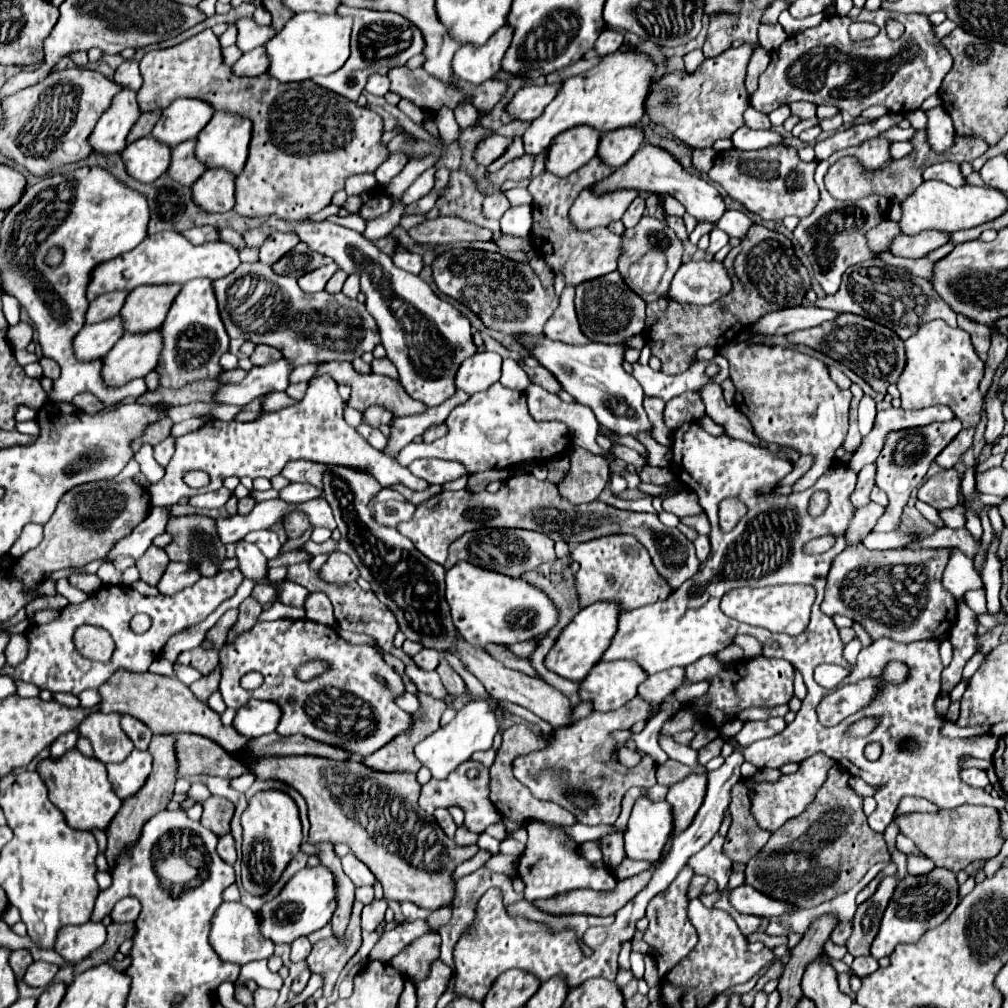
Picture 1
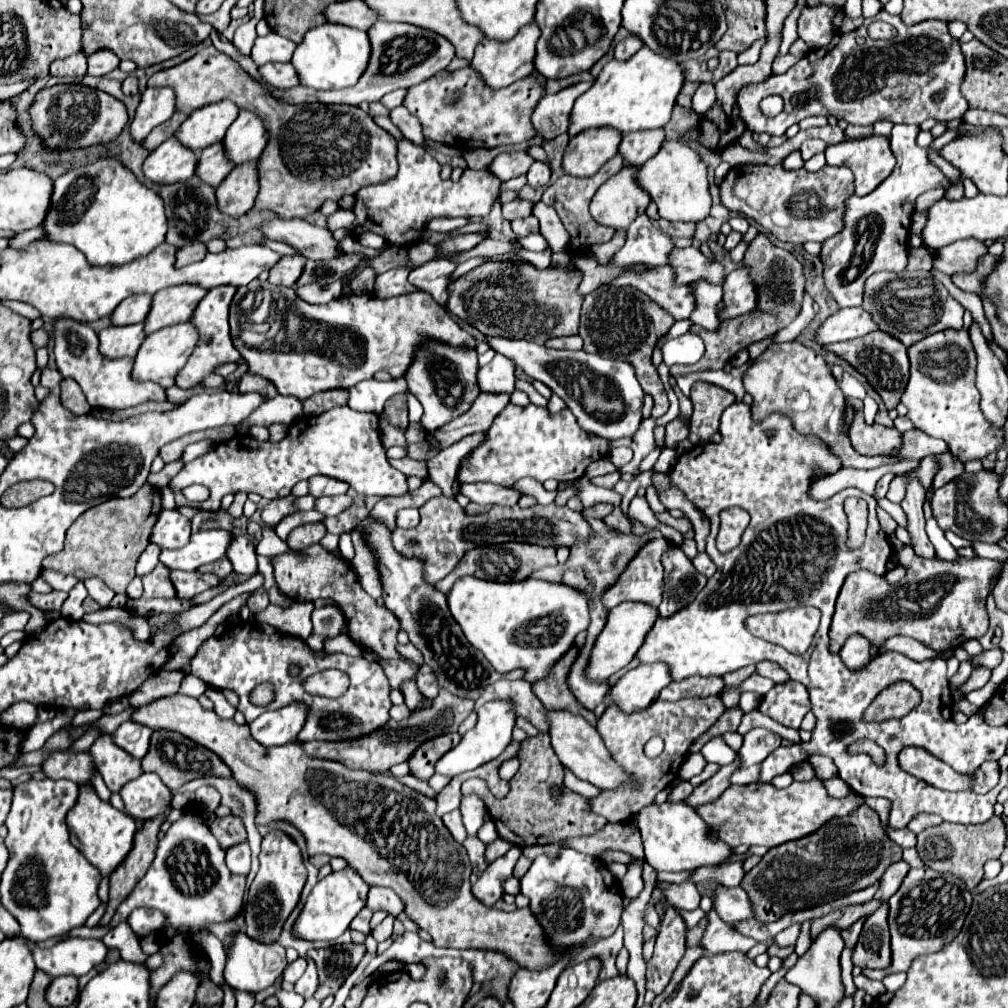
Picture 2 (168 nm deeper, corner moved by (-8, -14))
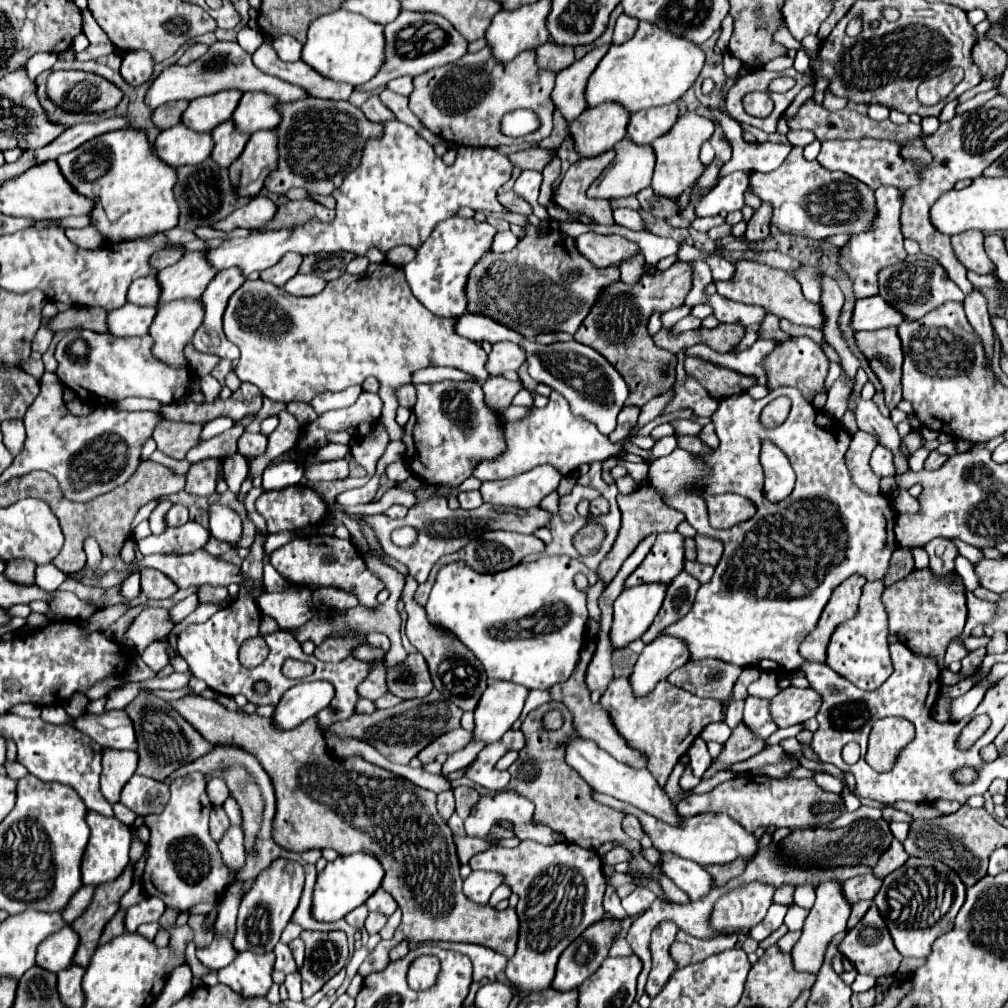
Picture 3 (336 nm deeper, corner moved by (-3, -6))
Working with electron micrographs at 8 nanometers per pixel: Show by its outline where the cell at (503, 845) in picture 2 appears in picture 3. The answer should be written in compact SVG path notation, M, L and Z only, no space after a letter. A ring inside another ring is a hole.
M489 841L489 849L473 855L469 865L471 869L503 873L505 883L519 895L519 945L515 957L509 959L505 973L521 995L545 991L551 987L557 959L563 949L571 945L587 927L603 919L605 877L601 857L595 851L567 841L551 847L535 841L521 841L515 849L505 849L499 841Z

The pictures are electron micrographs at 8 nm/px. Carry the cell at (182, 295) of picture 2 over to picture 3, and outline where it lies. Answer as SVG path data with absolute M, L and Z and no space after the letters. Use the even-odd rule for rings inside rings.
M205 251L185 253L181 261L157 273L161 287L159 303L169 303L175 299L199 299L207 289L207 283L217 271L203 257Z

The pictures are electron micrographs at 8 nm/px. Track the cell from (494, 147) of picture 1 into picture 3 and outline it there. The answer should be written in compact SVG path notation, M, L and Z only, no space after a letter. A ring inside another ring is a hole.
M527 147L523 151L511 153L507 155L511 159L511 163L519 169L535 169L535 171L543 171L543 167L549 163L551 159L551 151L549 149L541 149L541 147Z

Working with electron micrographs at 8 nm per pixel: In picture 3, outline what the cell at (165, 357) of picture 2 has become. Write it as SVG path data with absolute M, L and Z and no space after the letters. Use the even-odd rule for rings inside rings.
M199 299L163 303L149 327L149 335L153 339L153 355L161 363L171 363L171 367L187 367L183 349L187 343L191 343L193 333L201 321L203 307Z

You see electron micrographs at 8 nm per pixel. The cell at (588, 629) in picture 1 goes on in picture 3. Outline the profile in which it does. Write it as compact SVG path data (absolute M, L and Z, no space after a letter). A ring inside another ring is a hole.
M647 583L623 589L613 603L615 613L609 637L615 649L627 647L649 629L663 603L665 589L665 583Z

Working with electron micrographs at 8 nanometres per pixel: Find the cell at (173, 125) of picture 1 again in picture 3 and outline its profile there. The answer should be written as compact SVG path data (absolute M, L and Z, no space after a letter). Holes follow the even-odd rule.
M225 89L219 93L213 93L209 97L199 97L189 101L189 107L181 115L181 123L193 131L209 133L217 125L231 119L231 113L235 111L241 91L237 89Z

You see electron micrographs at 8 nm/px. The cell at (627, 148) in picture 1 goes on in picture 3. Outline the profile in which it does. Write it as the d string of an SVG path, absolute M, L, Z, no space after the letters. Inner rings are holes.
M677 103L667 107L653 107L649 111L639 111L631 115L627 125L627 137L637 145L651 145L657 137L665 135L677 121Z

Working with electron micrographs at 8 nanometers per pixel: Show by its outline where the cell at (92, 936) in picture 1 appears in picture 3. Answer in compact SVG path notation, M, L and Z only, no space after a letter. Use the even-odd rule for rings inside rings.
M63 927L61 931L49 935L43 943L39 943L37 965L51 973L59 973L73 963L77 947L79 935L71 927Z

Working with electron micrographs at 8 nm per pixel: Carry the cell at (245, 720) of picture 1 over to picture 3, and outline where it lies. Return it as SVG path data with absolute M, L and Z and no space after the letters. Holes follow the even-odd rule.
M309 681L291 687L283 699L275 705L271 717L273 727L279 731L295 729L305 719L315 717L333 699L333 685L327 681Z

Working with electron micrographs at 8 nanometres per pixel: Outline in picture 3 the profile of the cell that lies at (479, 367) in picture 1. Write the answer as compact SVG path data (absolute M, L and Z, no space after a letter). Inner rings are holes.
M495 343L493 351L487 357L487 371L489 375L503 375L505 371L517 371L525 361L525 351L515 343Z

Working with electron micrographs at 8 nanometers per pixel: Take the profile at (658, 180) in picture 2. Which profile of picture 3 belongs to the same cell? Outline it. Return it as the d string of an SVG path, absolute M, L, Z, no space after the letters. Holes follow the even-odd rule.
M685 113L677 119L675 127L671 127L671 131L667 131L667 135L661 135L659 139L655 139L655 143L651 143L653 151L655 151L655 175L653 175L653 191L659 197L667 197L667 199L677 199L681 197L687 189L691 189L697 179L703 175L705 165L699 161L699 149L701 143L707 141L715 131L715 123L707 117L695 115L695 113Z

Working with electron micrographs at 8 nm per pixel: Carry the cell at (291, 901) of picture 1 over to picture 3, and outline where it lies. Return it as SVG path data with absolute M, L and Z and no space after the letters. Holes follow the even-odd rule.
M355 853L349 857L337 857L333 863L327 863L327 867L317 875L311 903L311 917L321 923L333 923L343 919L349 911L363 905L367 897L377 891L381 879L383 879L383 867L373 855Z

